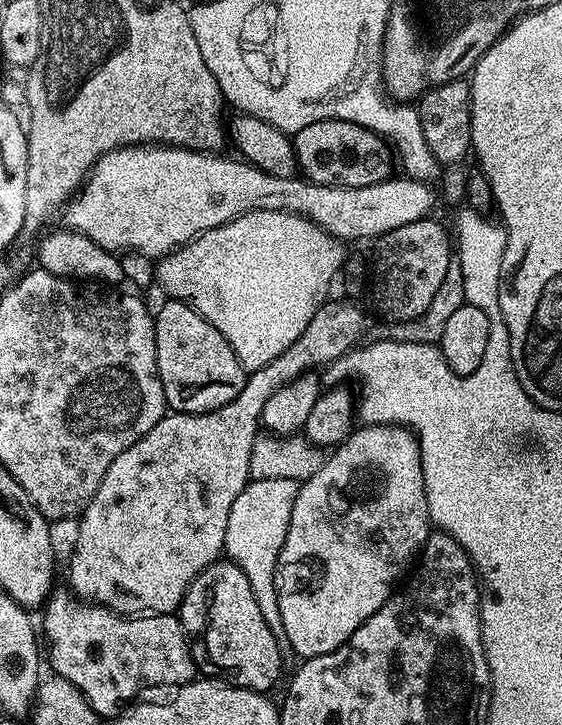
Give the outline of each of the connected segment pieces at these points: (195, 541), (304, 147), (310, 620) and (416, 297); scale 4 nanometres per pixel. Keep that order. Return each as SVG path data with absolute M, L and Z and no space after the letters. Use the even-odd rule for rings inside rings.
M325 300L314 318L310 318L306 330L284 353L274 358L274 362L247 373L242 394L234 402L226 402L226 406L209 412L165 414L134 446L122 450L110 462L110 470L106 470L94 498L83 505L76 549L68 564L67 587L73 597L130 617L175 613L196 575L217 563L224 552L230 506L234 506L234 498L250 483L250 454L262 428L260 415L266 398L303 372L319 369L319 364L331 365L351 352L363 341L369 325L370 318L354 301Z
M310 122L310 126L295 129L291 142L299 171L314 184L325 184L331 188L374 186L393 175L394 152L388 141L354 122Z
M364 424L353 430L329 456L332 457L329 460L327 457L313 476L300 484L300 492L296 496L294 510L290 514L290 530L286 530L286 542L282 546L282 554L278 554L278 566L274 574L274 586L278 590L278 614L282 614L284 627L282 636L286 644L288 639L289 646L300 655L300 658L330 654L338 650L338 646L345 644L350 634L354 634L354 630L358 630L358 626L362 626L362 622L366 622L370 614L377 612L392 597L394 589L401 583L402 577L409 571L413 561L419 557L420 550L430 535L420 444L407 428L395 424Z
M425 218L418 222L410 222L406 226L398 226L398 230L390 230L386 234L375 237L376 253L370 260L370 276L372 272L372 300L381 312L383 319L388 322L406 320L416 322L424 315L430 306L431 299L438 291L447 267L454 259L454 240L448 232L433 218Z

